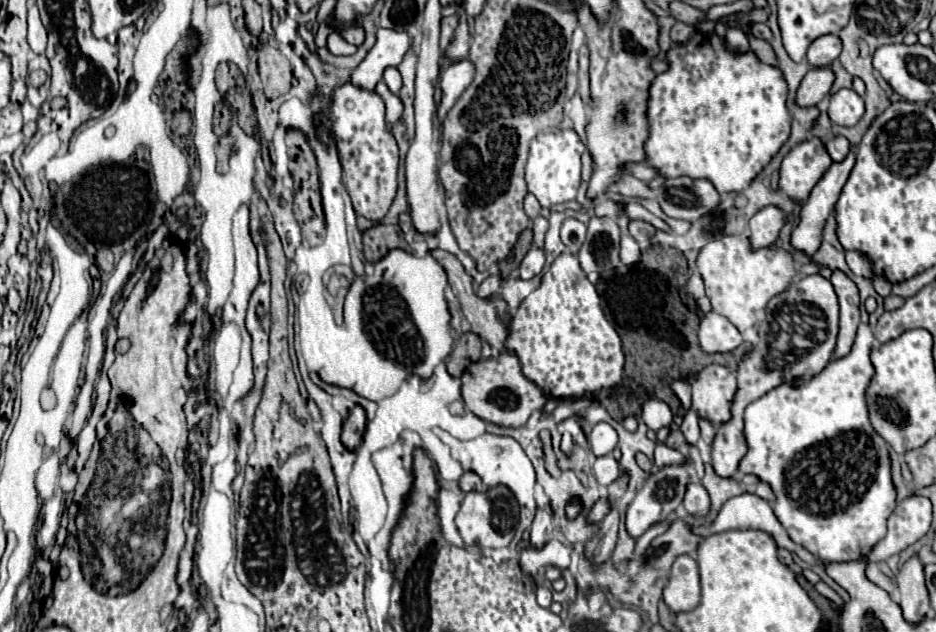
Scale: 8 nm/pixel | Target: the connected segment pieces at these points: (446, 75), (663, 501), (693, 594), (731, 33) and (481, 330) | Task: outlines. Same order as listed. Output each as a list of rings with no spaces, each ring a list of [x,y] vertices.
[[[461,58],[457,62],[451,62],[445,66],[439,74],[439,88],[441,88],[441,104],[439,104],[439,118],[443,120],[451,106],[459,100],[463,90],[473,82],[475,78],[475,64],[467,58]]]
[[[689,460],[681,466],[665,466],[659,472],[655,472],[653,476],[649,476],[649,480],[645,482],[645,486],[637,492],[637,496],[633,498],[633,502],[627,508],[627,532],[633,538],[639,538],[653,522],[665,520],[669,514],[675,512],[675,508],[683,502],[685,490],[687,490],[687,482],[689,482]]]
[[[683,554],[675,560],[671,568],[669,584],[663,590],[663,600],[669,606],[671,614],[693,610],[699,604],[701,586],[699,586],[699,568],[697,562]]]
[[[727,28],[727,34],[725,34],[725,44],[727,44],[727,48],[729,50],[733,50],[733,52],[749,52],[747,48],[749,48],[749,40],[747,40],[747,34],[743,32],[743,30],[739,30],[739,28]]]
[[[433,250],[431,254],[433,254],[433,258],[445,268],[447,278],[449,278],[449,286],[451,286],[451,290],[455,292],[455,296],[459,298],[463,316],[469,320],[473,332],[475,332],[477,336],[481,336],[491,348],[495,348],[495,350],[499,350],[499,352],[509,352],[509,354],[513,354],[513,352],[507,350],[507,346],[505,346],[507,326],[511,324],[511,318],[509,318],[509,314],[507,314],[507,302],[501,300],[501,298],[485,298],[485,300],[483,300],[483,298],[475,296],[473,286],[471,286],[471,276],[463,270],[463,266],[459,264],[459,260],[457,260],[455,256],[451,256],[449,252],[443,252],[443,250]]]

